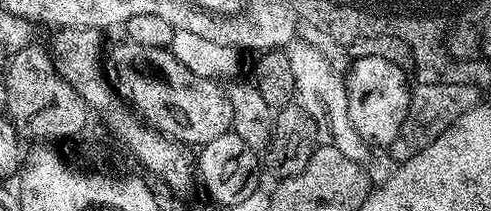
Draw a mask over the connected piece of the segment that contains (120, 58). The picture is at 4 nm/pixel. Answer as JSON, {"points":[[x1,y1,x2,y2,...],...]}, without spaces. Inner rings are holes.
{"points":[[127,41,116,43,112,47,112,71,116,74,114,85,119,96,121,93,124,98,132,102,137,113,141,115,139,118,152,130,167,135,169,139,175,139,181,145,209,143,214,141,214,137,225,135,231,128,230,105,225,90,219,87,221,84,215,79,207,79,198,73,190,73,190,69,186,69,186,65,182,65,182,61,178,61,178,57,174,57,169,48,147,47]]}

